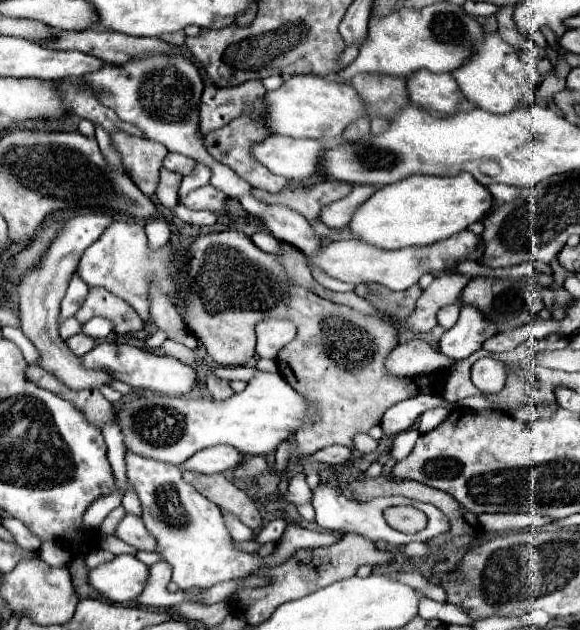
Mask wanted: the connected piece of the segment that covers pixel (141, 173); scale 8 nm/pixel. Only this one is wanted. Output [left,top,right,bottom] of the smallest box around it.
[110,131,168,197]

